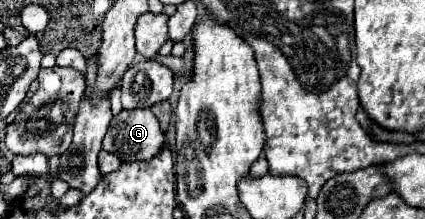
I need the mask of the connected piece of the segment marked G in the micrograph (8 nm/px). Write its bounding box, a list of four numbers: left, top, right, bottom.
[103,109,165,163]

